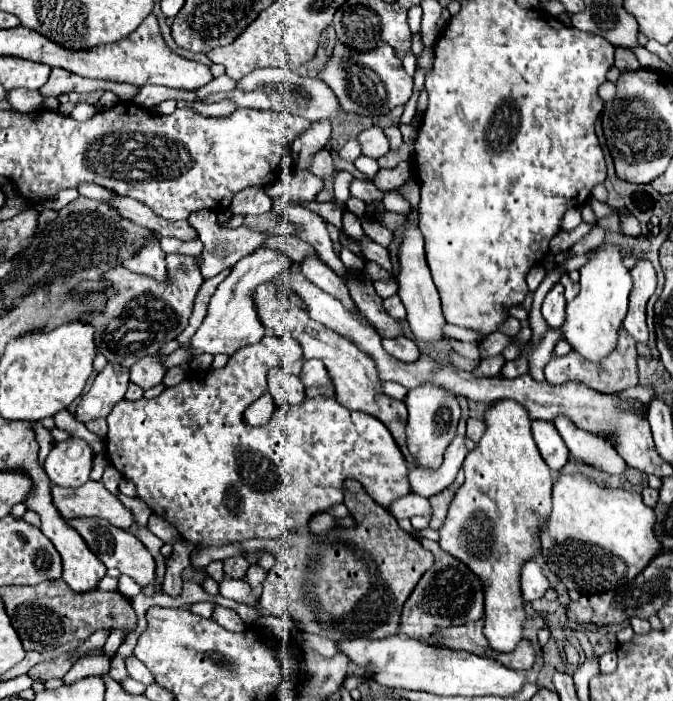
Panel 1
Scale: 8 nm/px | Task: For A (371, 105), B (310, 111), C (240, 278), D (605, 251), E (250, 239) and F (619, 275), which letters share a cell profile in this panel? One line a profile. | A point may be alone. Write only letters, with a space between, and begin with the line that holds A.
A
B
C
D F
E

